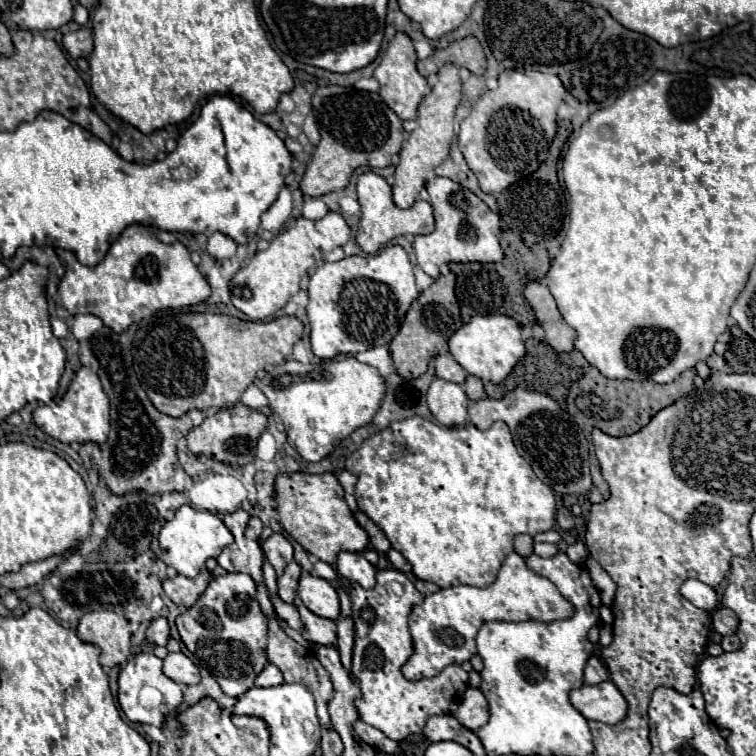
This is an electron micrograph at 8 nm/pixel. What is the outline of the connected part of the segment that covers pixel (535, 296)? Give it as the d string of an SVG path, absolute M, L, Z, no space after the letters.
M532 281L526 285L524 291L526 299L532 303L538 323L544 329L544 341L556 351L556 353L570 353L574 349L574 339L576 339L576 331L572 327L566 325L566 321L562 319L554 297L550 295L548 287L544 283Z

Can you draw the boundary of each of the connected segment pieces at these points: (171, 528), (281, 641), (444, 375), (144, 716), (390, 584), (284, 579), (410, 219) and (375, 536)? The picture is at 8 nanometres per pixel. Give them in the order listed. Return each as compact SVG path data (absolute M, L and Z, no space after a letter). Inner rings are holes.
M182 505L174 513L174 517L170 521L166 521L164 527L160 529L158 541L160 541L160 551L162 551L160 559L166 565L174 567L184 577L196 577L200 573L200 569L204 567L206 559L218 557L224 547L234 543L234 537L216 513L200 511L200 509L194 509L190 505Z
M268 617L268 649L266 649L266 657L268 657L268 661L270 661L272 665L276 665L276 667L282 671L286 683L300 683L300 685L304 685L304 687L314 695L320 725L332 729L330 715L328 715L328 701L332 699L334 689L332 689L332 681L330 681L328 671L322 667L322 663L316 659L316 655L312 655L310 649L302 647L302 645L296 643L294 639L290 639L290 637L278 627L278 621L276 621L274 617Z
M438 355L436 361L434 361L434 367L436 367L436 377L438 377L438 379L464 385L466 371L464 371L450 355Z
M138 653L122 667L118 675L118 705L128 717L128 721L162 727L166 715L174 715L180 703L180 685L162 673L162 659L158 659L154 653ZM154 695L160 695L160 699L156 699Z
M384 569L376 573L374 589L364 589L354 583L350 599L356 629L352 675L360 687L360 697L354 701L358 717L380 729L388 739L404 741L420 733L430 715L454 713L454 705L460 703L468 689L468 673L460 665L448 665L432 679L408 681L400 675L400 667L408 661L408 655L412 655L408 615L416 603L424 601L424 595L414 587L414 583L402 571Z
M292 561L292 563L284 569L284 575L278 579L278 597L280 597L284 603L294 603L298 581L300 581L300 567Z
M366 171L358 177L358 203L362 207L362 219L358 225L356 241L362 247L364 253L376 253L382 245L386 245L390 239L400 235L422 235L434 231L434 217L432 217L432 205L428 201L418 199L408 209L398 209L392 201L392 189L390 185L376 173Z
M354 513L354 517L356 517L358 525L368 533L368 537L370 537L370 545L372 545L376 551L386 553L386 551L390 549L390 543L388 543L388 539L386 539L384 531L380 531L380 527L378 527L366 513Z

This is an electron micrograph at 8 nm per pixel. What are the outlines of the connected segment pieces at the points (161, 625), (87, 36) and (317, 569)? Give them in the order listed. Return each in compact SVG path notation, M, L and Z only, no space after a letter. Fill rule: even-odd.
M158 617L150 623L150 627L146 629L146 639L152 645L166 645L166 641L170 639L170 627L168 621L164 617Z
M84 27L74 31L74 33L66 33L62 43L64 43L64 49L68 51L68 55L72 59L80 59L80 57L86 59L92 53L92 49L94 49L92 33L88 29L84 29Z
M316 561L316 563L314 563L314 573L316 573L318 577L326 579L326 581L334 581L334 579L336 579L336 571L334 571L328 563L324 563L324 561Z

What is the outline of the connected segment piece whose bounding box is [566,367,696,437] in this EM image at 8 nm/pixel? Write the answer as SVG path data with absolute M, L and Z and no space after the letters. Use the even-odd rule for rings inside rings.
M592 367L590 371L586 371L586 373L582 375L582 379L578 379L578 381L572 383L570 393L568 393L568 397L566 397L568 413L576 419L576 423L582 427L582 431L584 431L586 435L590 435L592 427L598 427L600 431L604 431L606 435L612 435L612 437L632 435L632 433L640 431L640 429L652 419L652 415L656 415L660 409L664 409L664 407L672 405L674 401L678 401L680 397L686 397L688 393L692 393L692 379L694 379L694 375L696 375L696 371L694 371L694 369L688 369L688 371L680 373L672 383L660 385L660 383L654 383L654 381L628 381L628 379L626 379L626 381L618 381L618 379L608 379L608 377L604 377L596 367ZM582 393L594 393L594 395L602 397L604 401L610 401L610 403L618 405L618 409L622 411L622 415L620 415L618 419L608 419L608 421L584 417L584 415L576 409L576 405L574 405L574 399L576 399L578 395L582 395Z

